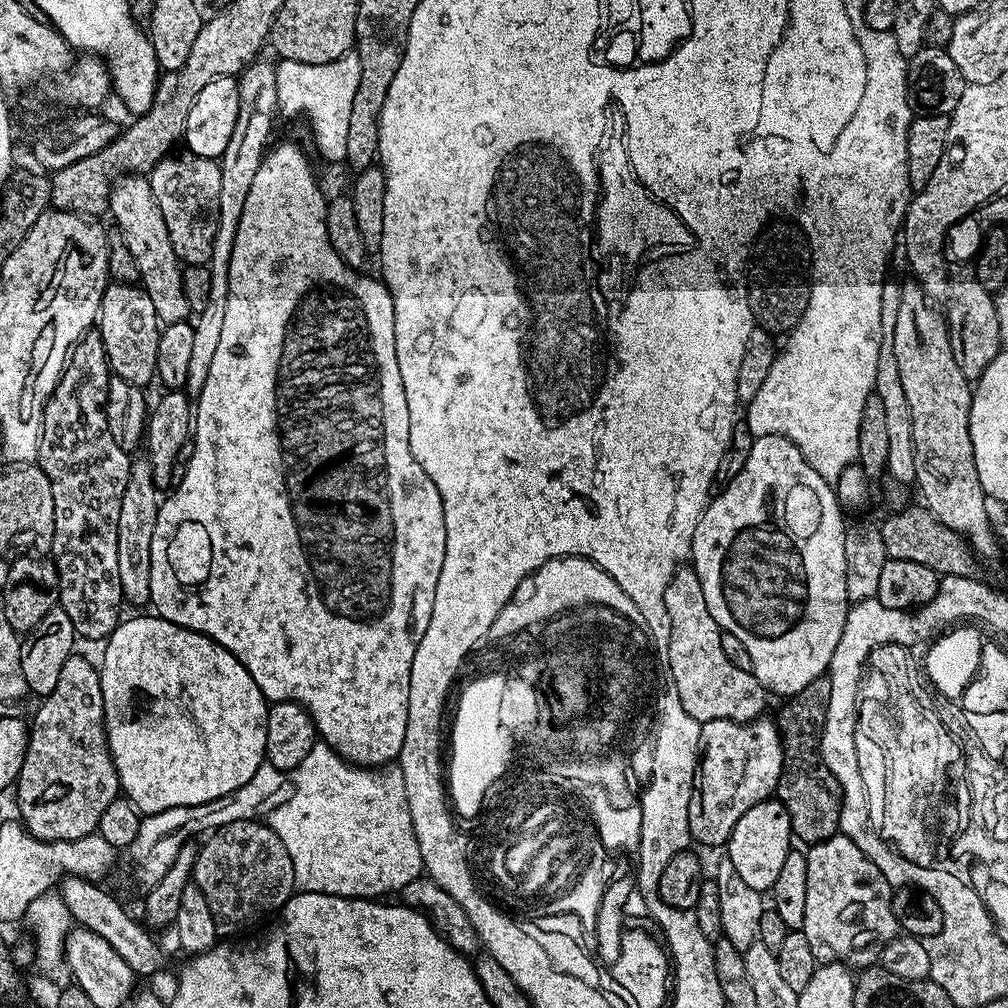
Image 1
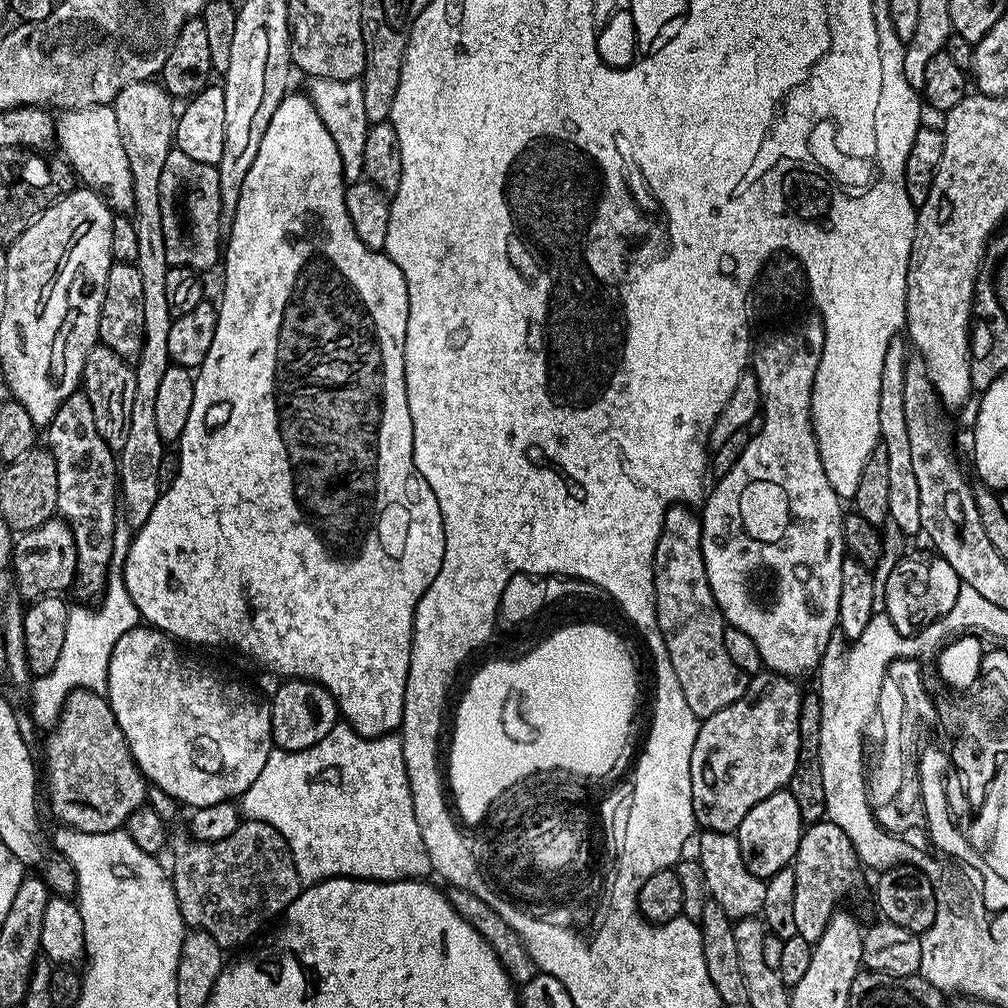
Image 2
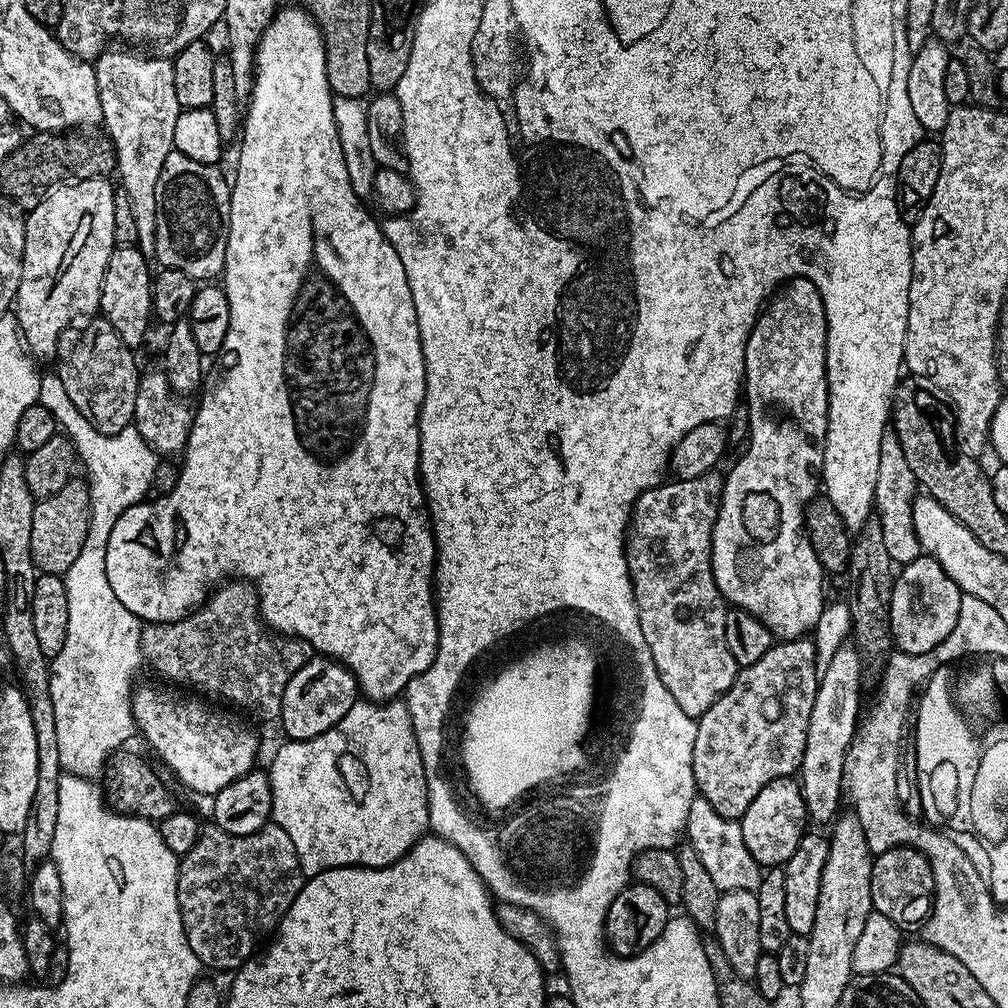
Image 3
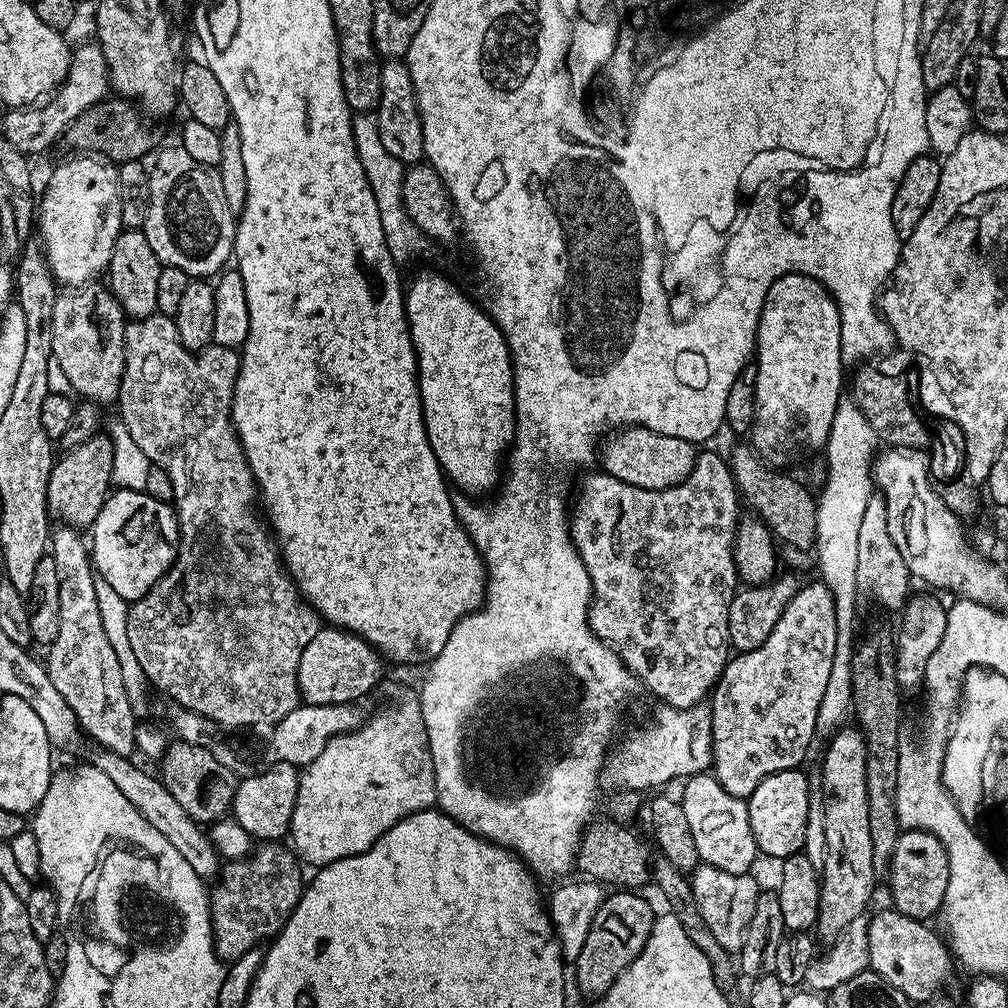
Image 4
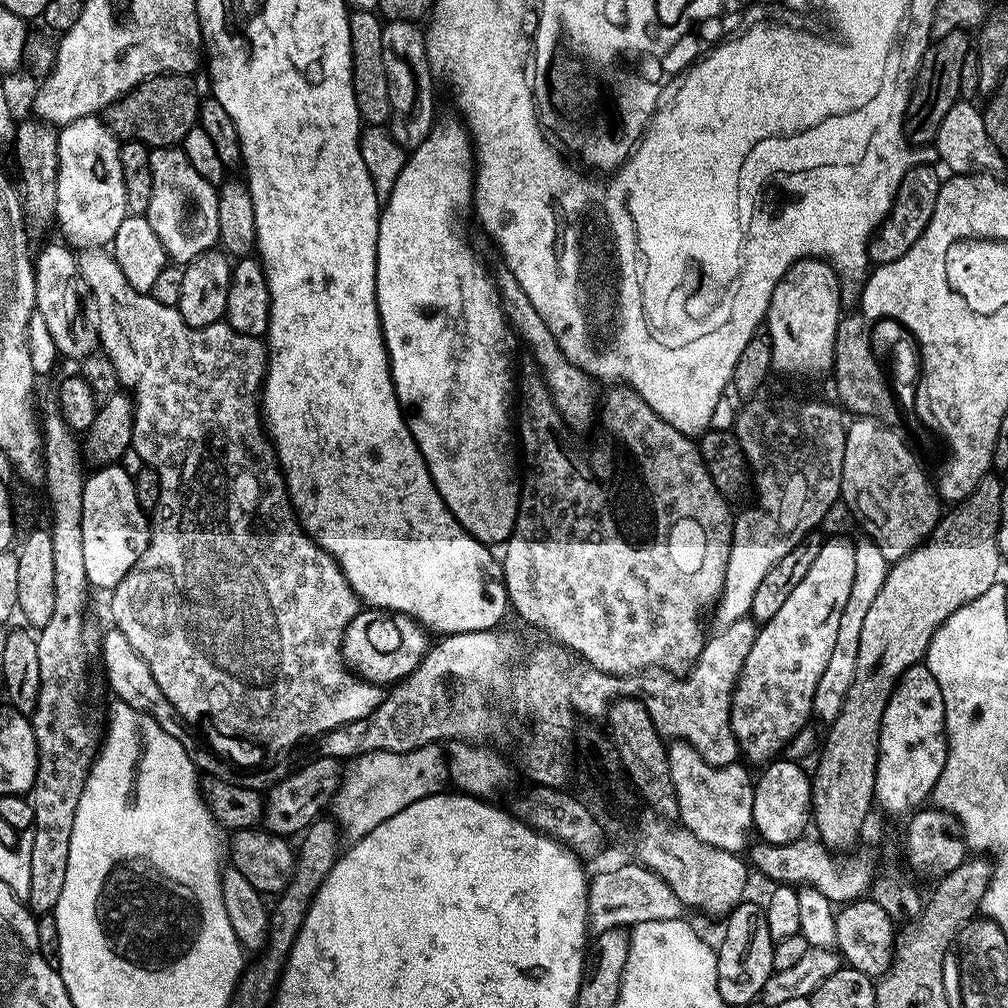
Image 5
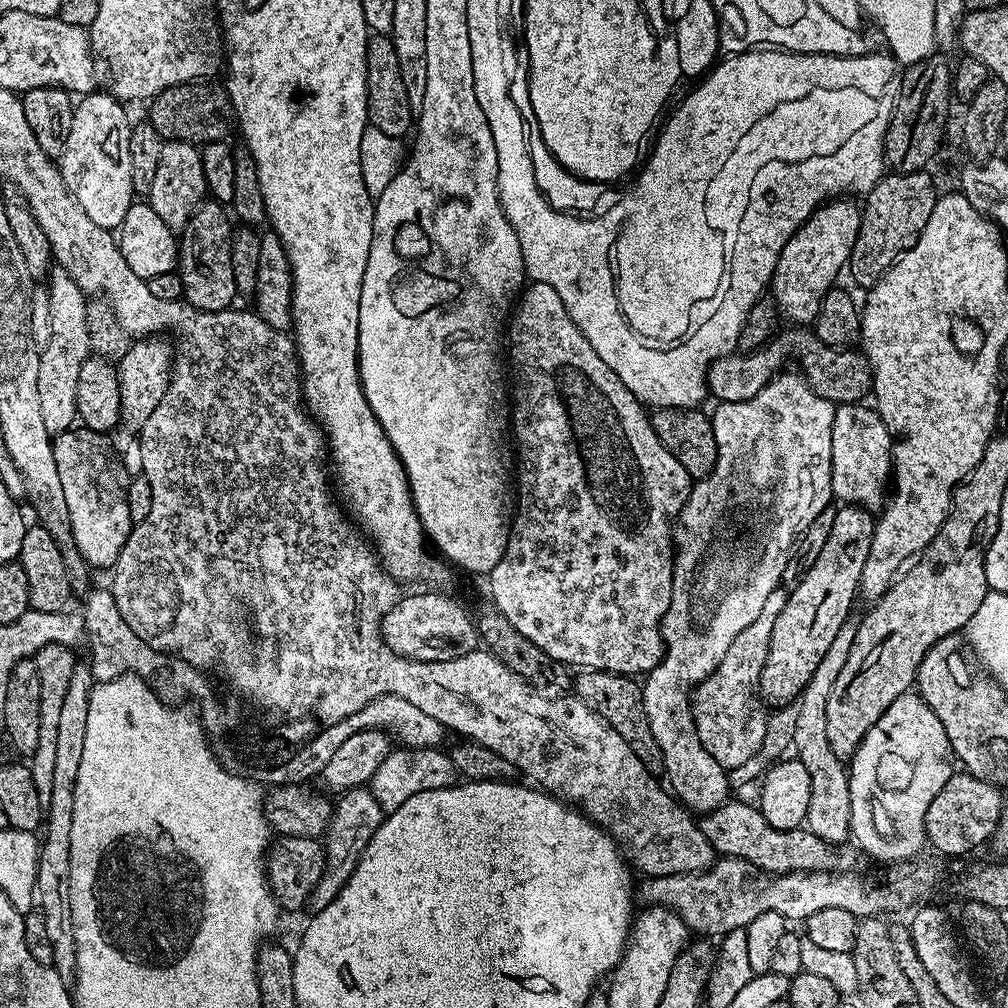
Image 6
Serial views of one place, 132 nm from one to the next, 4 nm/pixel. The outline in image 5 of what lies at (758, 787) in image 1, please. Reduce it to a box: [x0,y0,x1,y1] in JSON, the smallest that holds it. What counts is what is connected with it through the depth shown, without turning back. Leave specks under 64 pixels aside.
[730,536,855,766]

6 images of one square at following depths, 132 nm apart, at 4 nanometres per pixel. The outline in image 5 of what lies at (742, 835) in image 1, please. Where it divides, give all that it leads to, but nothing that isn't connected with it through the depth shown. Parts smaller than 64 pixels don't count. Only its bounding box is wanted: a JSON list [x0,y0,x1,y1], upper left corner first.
[752,758,812,844]

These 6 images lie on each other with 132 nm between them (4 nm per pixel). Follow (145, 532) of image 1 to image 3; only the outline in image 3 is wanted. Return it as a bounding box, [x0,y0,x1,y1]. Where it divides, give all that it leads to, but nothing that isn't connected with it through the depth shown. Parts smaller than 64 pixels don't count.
[93,49,182,258]

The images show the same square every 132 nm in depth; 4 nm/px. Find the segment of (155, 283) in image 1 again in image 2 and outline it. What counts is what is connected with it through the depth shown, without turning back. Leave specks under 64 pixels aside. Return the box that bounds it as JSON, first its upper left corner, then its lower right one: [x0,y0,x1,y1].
[55,104,135,213]

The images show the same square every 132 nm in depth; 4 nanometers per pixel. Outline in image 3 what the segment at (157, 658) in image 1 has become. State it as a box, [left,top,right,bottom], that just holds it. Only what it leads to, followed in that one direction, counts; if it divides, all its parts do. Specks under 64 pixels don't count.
[131,687,260,798]

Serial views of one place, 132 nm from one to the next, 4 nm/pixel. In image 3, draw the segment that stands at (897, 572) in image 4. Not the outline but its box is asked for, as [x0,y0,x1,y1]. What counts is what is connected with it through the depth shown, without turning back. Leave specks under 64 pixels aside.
[874,430,921,566]

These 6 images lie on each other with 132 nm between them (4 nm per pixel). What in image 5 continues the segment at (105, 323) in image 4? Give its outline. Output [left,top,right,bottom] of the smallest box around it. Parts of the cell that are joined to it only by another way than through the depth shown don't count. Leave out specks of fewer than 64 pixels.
[34,243,94,362]

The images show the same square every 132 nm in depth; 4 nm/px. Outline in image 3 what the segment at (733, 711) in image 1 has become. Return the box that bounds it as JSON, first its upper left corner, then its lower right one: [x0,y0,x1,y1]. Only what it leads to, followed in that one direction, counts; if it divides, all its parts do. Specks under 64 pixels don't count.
[626,470,738,718]

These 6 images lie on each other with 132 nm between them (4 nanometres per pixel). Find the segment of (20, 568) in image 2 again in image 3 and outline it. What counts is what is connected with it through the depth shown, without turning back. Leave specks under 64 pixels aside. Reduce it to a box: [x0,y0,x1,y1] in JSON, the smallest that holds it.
[30,479,91,576]

